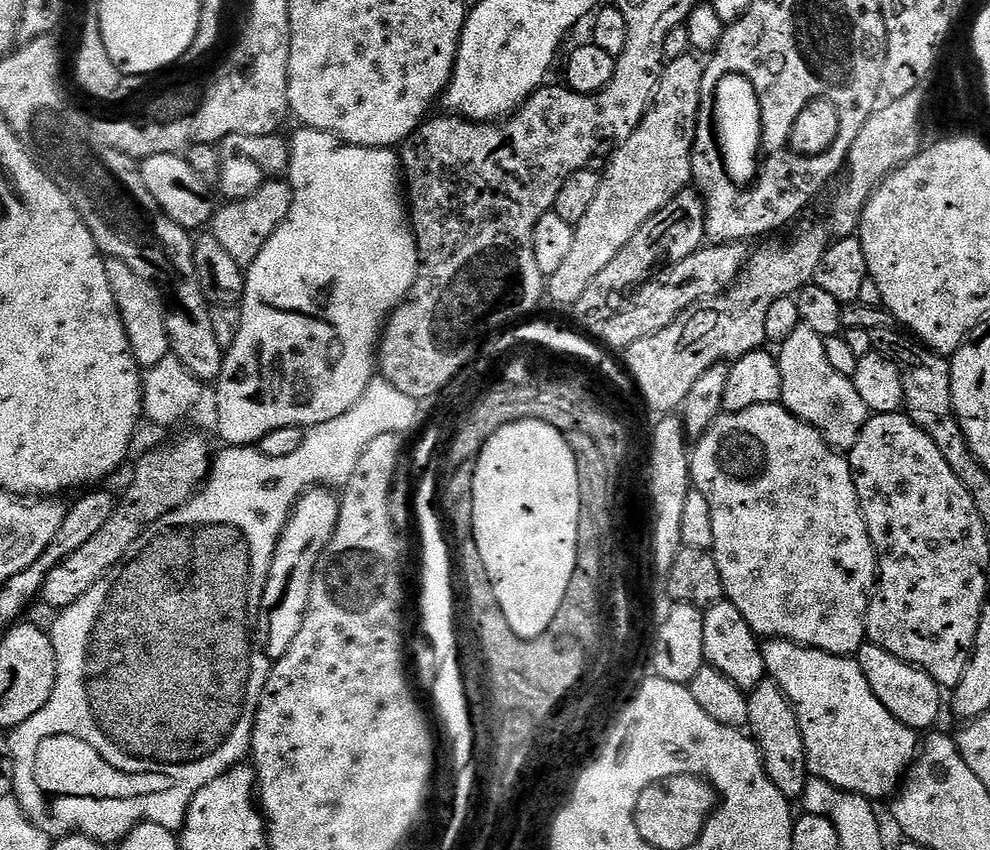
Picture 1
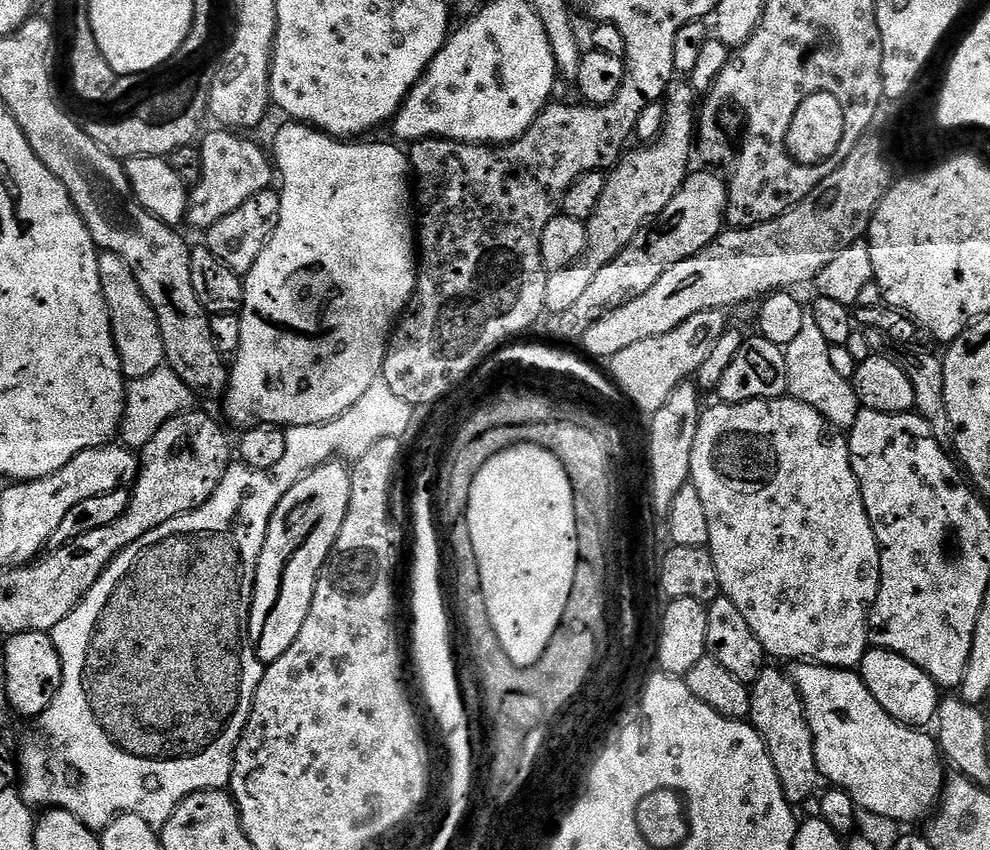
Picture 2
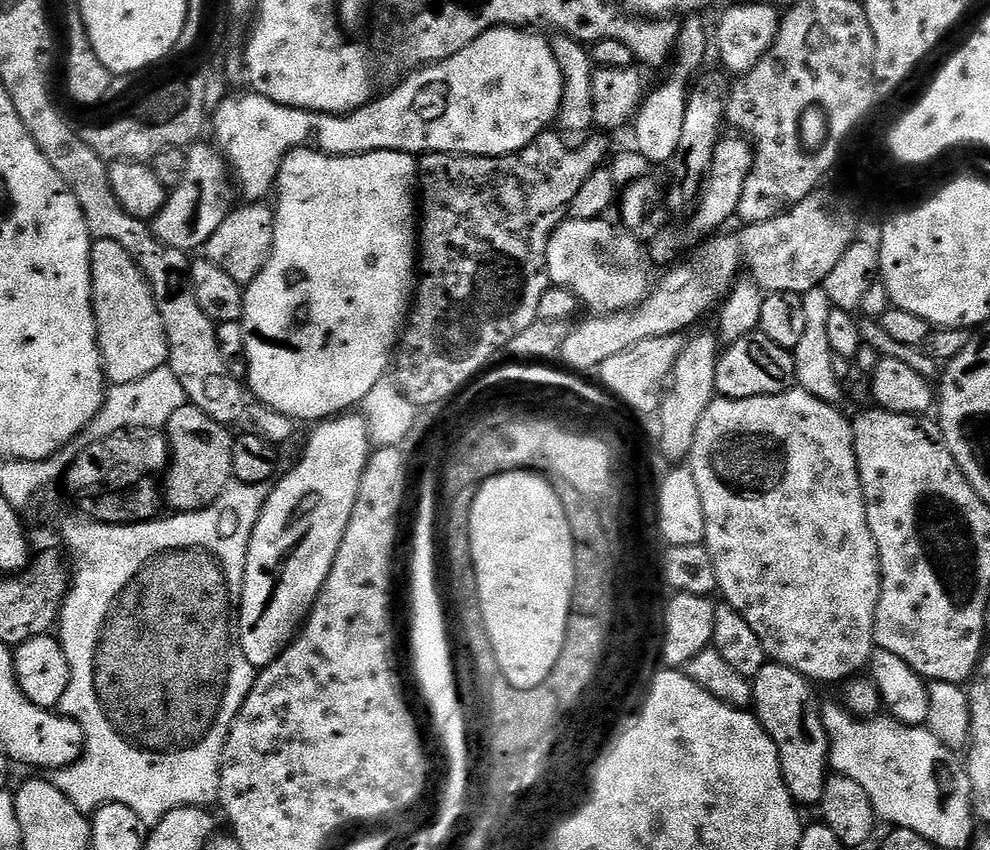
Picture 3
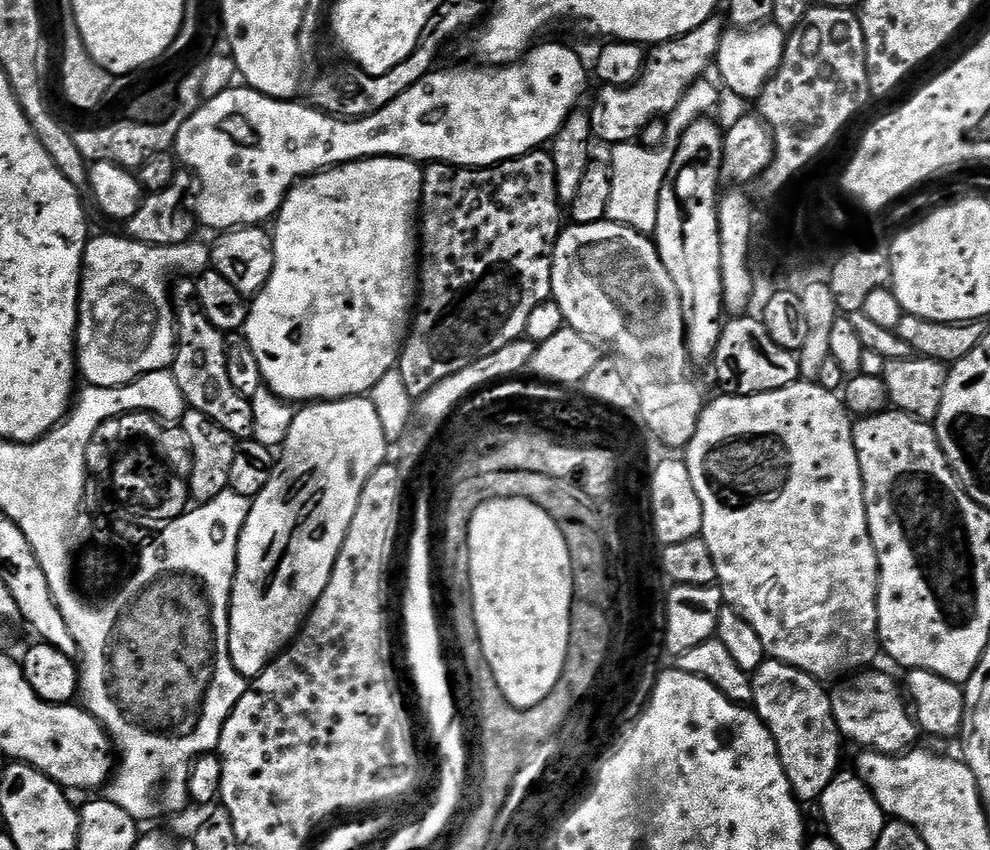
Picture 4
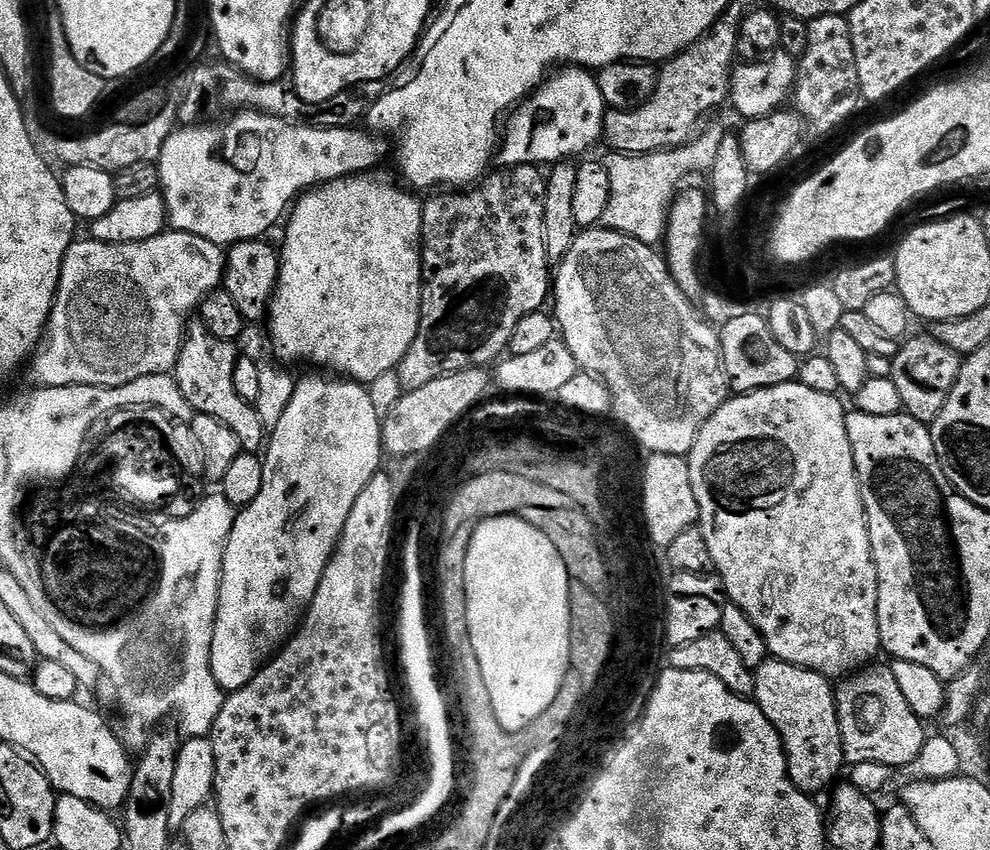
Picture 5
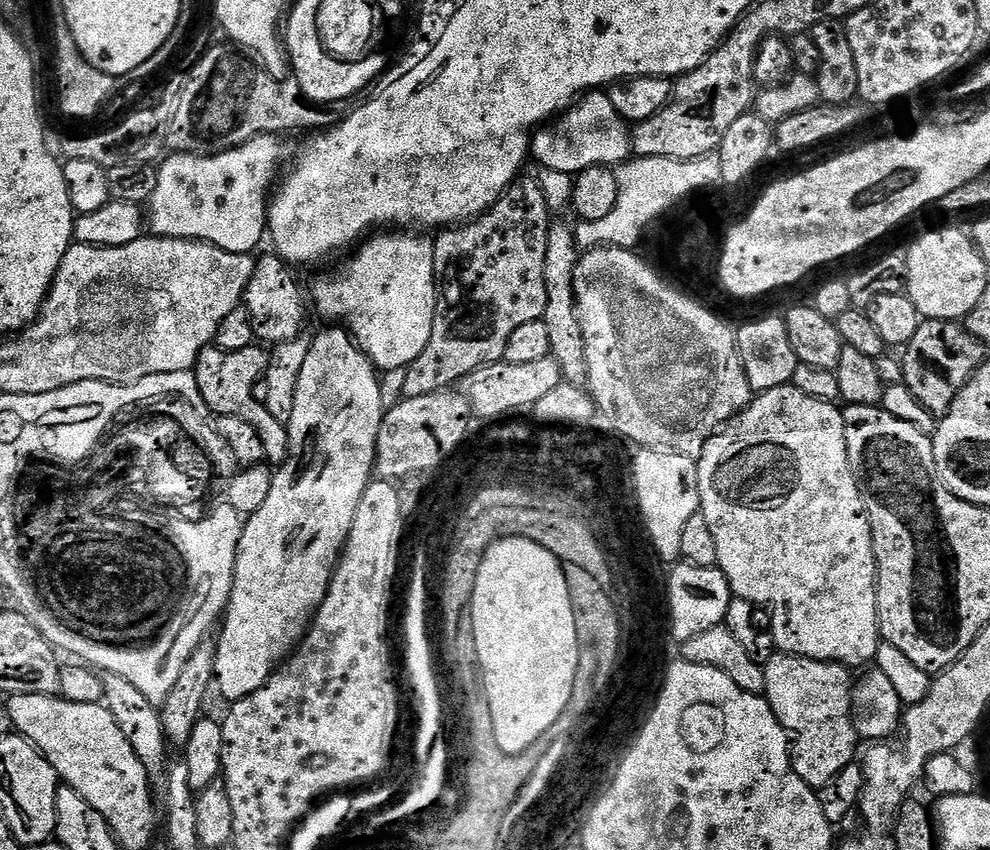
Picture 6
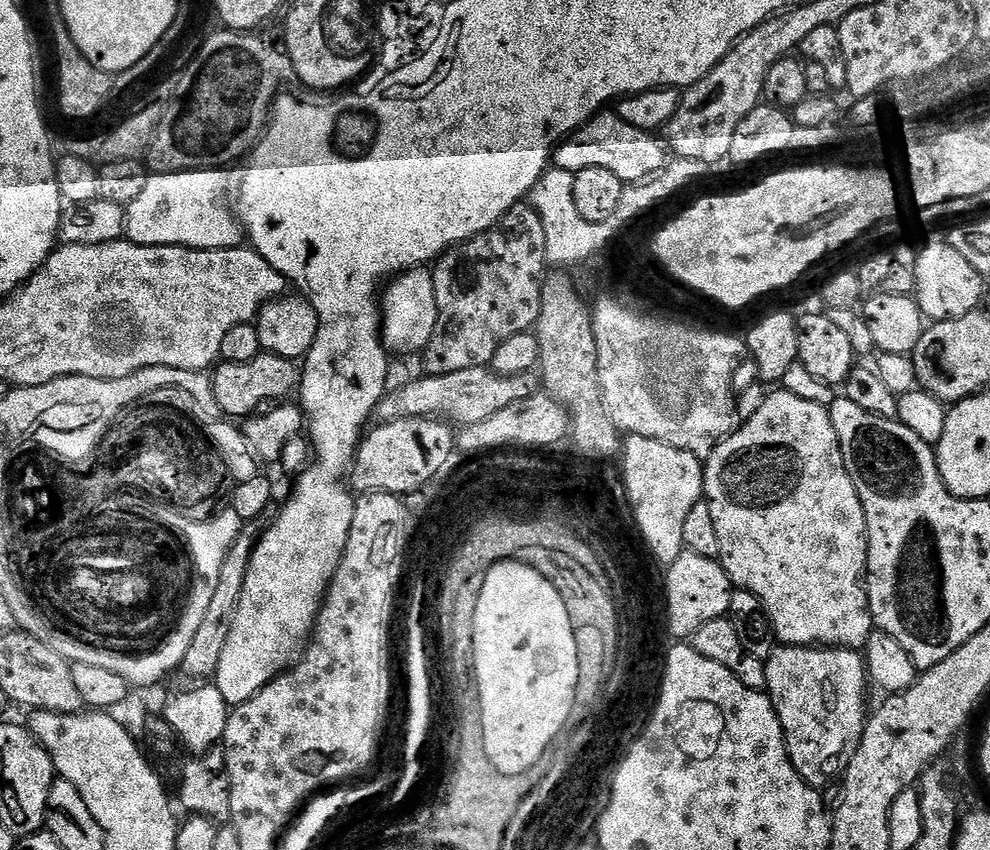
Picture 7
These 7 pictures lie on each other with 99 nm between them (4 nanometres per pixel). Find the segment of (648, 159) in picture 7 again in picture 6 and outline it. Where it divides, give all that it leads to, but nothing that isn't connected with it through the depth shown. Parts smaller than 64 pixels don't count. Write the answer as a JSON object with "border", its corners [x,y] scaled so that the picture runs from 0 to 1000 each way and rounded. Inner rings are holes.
{"border":[[[599,106],[587,112],[577,127],[570,128],[557,144],[537,156],[536,187],[544,196],[581,205],[605,193],[623,195],[639,182],[638,156],[634,142],[616,125],[613,107]]]}

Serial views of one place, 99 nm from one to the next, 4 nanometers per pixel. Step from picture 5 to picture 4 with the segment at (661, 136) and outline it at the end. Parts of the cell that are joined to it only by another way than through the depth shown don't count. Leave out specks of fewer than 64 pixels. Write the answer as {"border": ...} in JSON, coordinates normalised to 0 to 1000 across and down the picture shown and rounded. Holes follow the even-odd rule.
{"border":[[[730,18],[718,19],[705,35],[689,40],[677,49],[660,52],[654,58],[648,87],[634,104],[609,100],[596,126],[598,158],[603,166],[611,165],[614,172],[641,166],[651,152],[664,145],[663,136],[674,139],[688,120],[690,112],[703,94],[720,79],[727,47],[733,36]]]}

